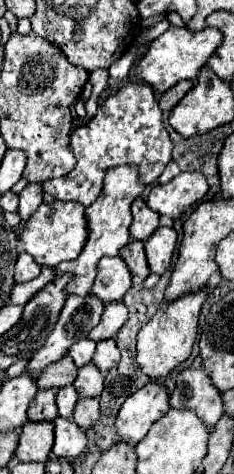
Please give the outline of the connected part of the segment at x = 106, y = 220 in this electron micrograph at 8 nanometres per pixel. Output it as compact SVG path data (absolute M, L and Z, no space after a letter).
M119 165L111 167L105 173L105 183L101 189L101 195L93 205L85 209L87 219L89 219L89 239L85 243L85 249L75 261L67 261L63 267L55 267L55 275L63 273L73 273L73 283L69 283L69 293L77 295L87 295L93 287L95 275L97 275L97 263L105 255L117 255L121 247L125 247L131 239L129 227L131 227L131 203L145 191L145 183L141 181L137 165Z

